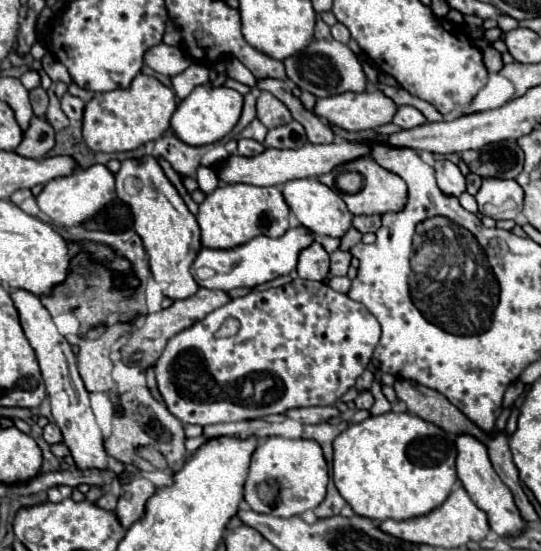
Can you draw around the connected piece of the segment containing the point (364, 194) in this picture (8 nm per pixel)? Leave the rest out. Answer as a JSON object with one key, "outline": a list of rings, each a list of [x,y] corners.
{"outline":[[[359,157],[359,159],[347,161],[347,163],[335,167],[331,173],[321,175],[319,181],[321,181],[323,185],[335,187],[335,179],[337,179],[341,173],[349,173],[349,171],[355,171],[355,173],[359,173],[359,175],[363,177],[363,187],[361,187],[357,193],[343,193],[343,191],[337,191],[337,193],[341,195],[341,199],[345,201],[347,209],[349,209],[353,215],[373,215],[373,213],[381,213],[381,215],[383,215],[383,213],[387,213],[387,211],[399,211],[399,207],[403,207],[403,203],[405,203],[405,199],[407,199],[407,185],[405,185],[405,181],[403,181],[399,175],[395,175],[395,173],[383,169],[381,165],[377,165],[371,157]]]}

